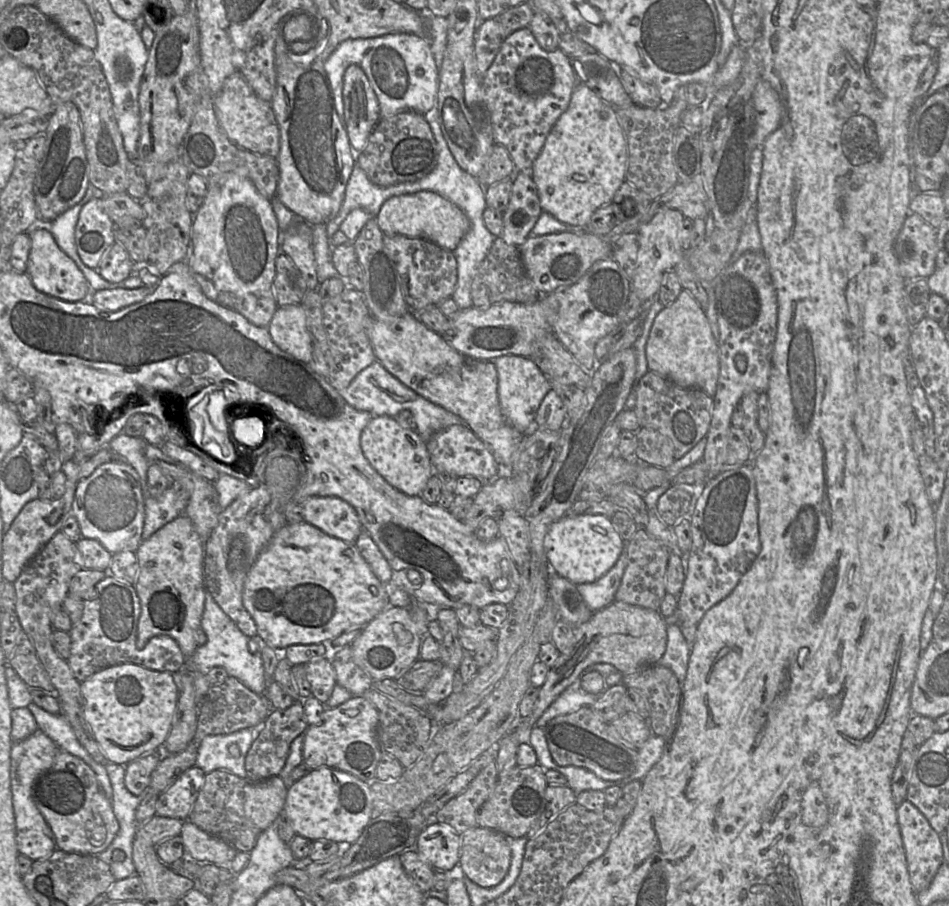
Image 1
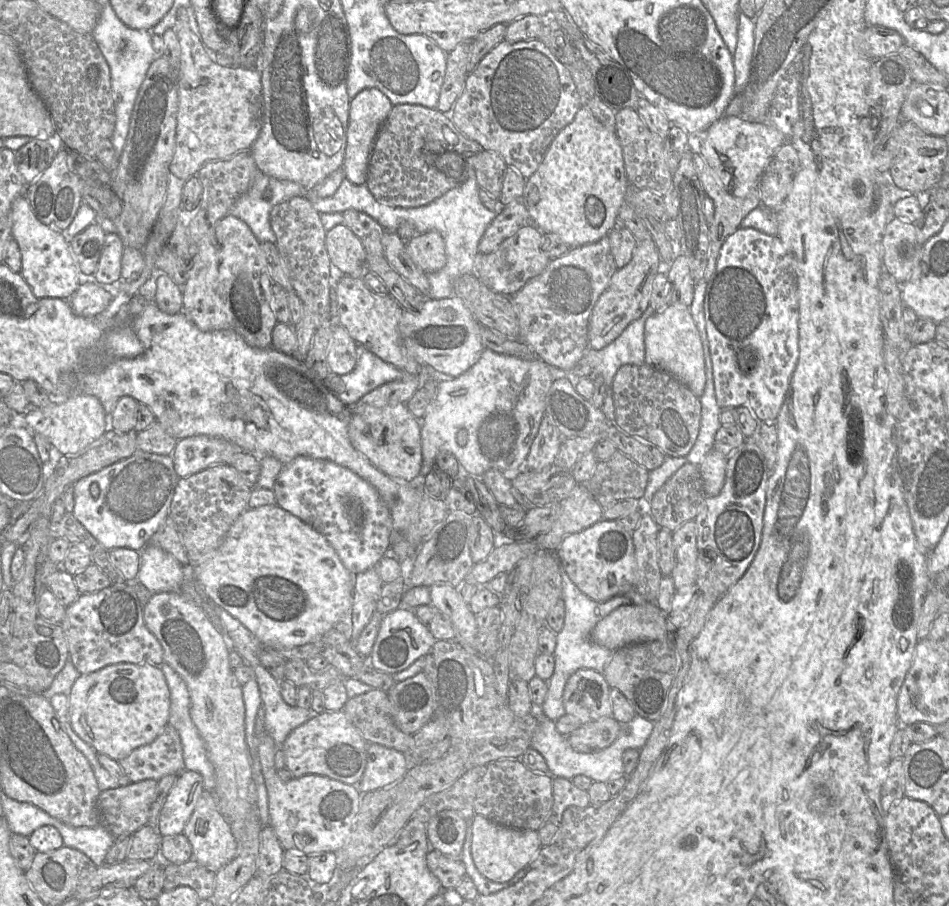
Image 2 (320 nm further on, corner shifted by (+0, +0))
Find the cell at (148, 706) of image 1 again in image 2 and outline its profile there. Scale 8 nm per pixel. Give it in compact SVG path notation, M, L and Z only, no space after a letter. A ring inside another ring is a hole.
M117 663L80 675L68 693L69 722L77 735L98 754L121 760L134 749L151 743L168 724L170 692L164 674L153 664Z

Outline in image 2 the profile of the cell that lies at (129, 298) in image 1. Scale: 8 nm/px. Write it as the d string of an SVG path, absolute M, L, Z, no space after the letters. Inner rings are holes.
M99 283L79 285L69 300L73 313L84 318L94 318L110 311L111 295Z

